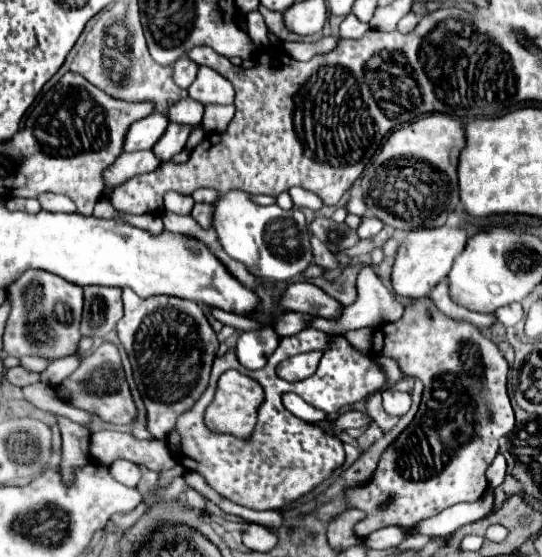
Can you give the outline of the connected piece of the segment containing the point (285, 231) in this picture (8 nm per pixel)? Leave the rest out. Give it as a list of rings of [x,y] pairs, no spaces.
[[[232,189],[218,197],[212,213],[212,227],[220,237],[224,251],[236,261],[244,263],[256,277],[270,277],[276,281],[290,281],[312,265],[310,231],[300,209],[284,211],[278,205],[262,207],[240,189]]]

